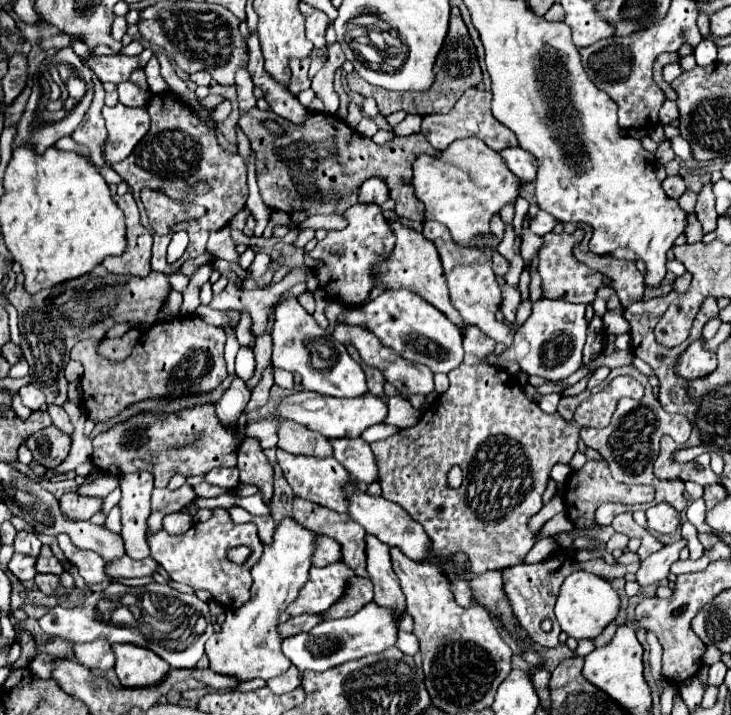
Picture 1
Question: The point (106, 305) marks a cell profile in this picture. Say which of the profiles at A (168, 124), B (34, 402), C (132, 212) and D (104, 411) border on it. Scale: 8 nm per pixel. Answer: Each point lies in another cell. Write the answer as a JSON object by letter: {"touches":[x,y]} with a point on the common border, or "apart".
{"A":{"touches":[164,271]},"B":{"touches":[40,390]},"C":{"touches":[126,274]},"D":{"touches":[78,341]}}

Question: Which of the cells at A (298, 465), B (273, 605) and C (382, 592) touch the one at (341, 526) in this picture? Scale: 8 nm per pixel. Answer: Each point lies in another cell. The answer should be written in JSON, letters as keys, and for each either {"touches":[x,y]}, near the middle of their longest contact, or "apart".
{"A":{"touches":[320,504]},"B":{"touches":[305,526]},"C":{"touches":[365,555]}}

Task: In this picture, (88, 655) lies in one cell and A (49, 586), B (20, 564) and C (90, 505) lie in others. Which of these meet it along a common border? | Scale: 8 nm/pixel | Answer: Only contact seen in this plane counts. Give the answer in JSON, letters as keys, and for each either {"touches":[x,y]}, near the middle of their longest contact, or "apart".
{"A":"apart","B":"apart","C":"apart"}

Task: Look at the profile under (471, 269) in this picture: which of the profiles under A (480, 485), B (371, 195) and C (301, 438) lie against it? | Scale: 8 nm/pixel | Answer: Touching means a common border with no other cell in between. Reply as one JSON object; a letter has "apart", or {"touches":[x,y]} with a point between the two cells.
{"A":{"touches":[482,331]},"B":"apart","C":"apart"}

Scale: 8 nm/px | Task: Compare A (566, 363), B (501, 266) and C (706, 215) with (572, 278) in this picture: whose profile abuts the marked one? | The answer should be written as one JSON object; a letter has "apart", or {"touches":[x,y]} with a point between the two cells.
{"A":{"touches":[564,300]},"B":"apart","C":"apart"}

